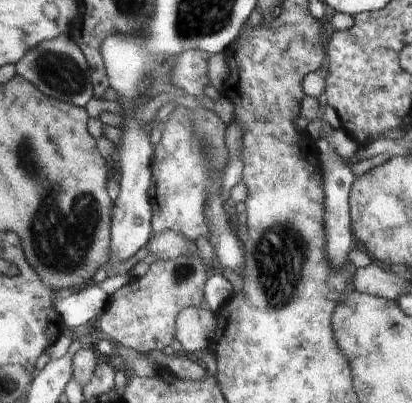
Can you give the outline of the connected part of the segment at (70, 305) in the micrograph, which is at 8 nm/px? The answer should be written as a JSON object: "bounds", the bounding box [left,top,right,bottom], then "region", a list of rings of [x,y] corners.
{"bounds":[55,283,109,328],"region":[[[88,283],[83,290],[77,293],[61,291],[55,296],[55,308],[61,314],[66,326],[77,328],[97,318],[108,304],[109,295],[97,284]]]}

